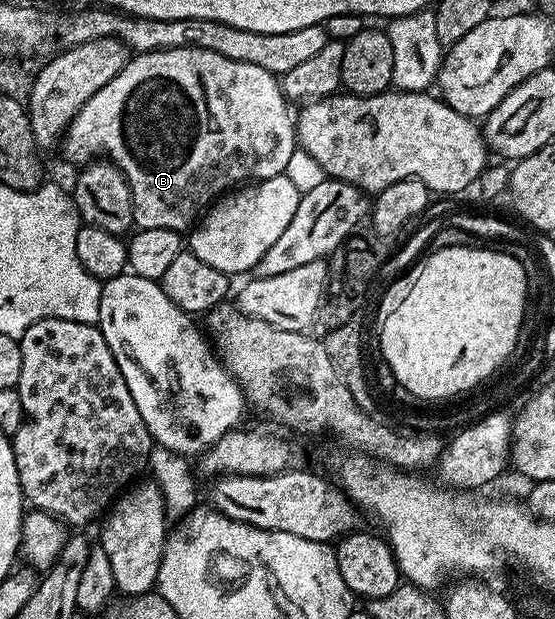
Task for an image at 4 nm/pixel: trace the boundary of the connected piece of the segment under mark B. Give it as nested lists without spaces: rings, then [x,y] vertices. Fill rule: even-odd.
[[[204,48],[135,53],[76,112],[60,143],[60,150],[70,162],[85,164],[105,156],[120,168],[130,183],[137,229],[168,228],[179,232],[189,231],[203,211],[227,192],[255,180],[284,175],[295,149],[292,106],[283,96],[282,83],[276,75],[256,64],[228,60],[228,56]]]

